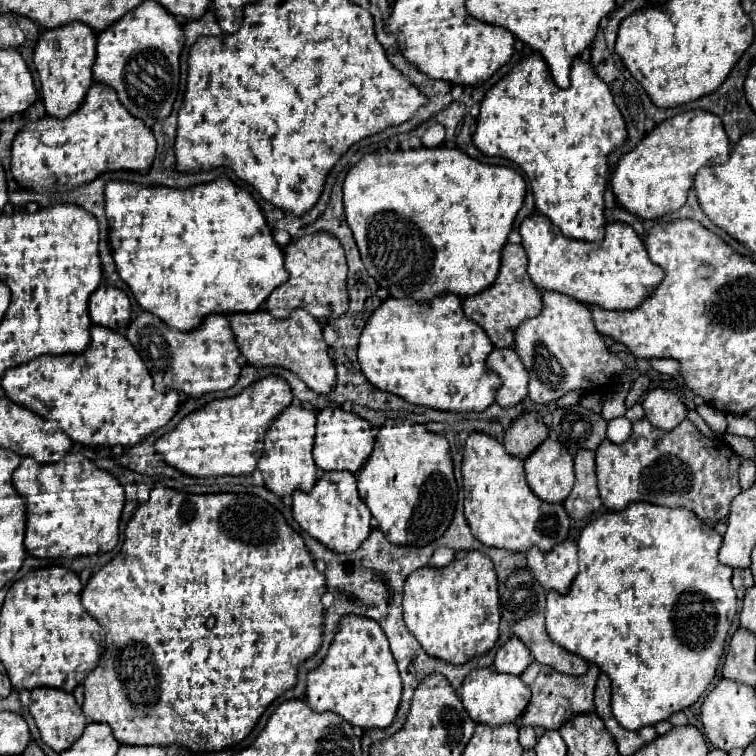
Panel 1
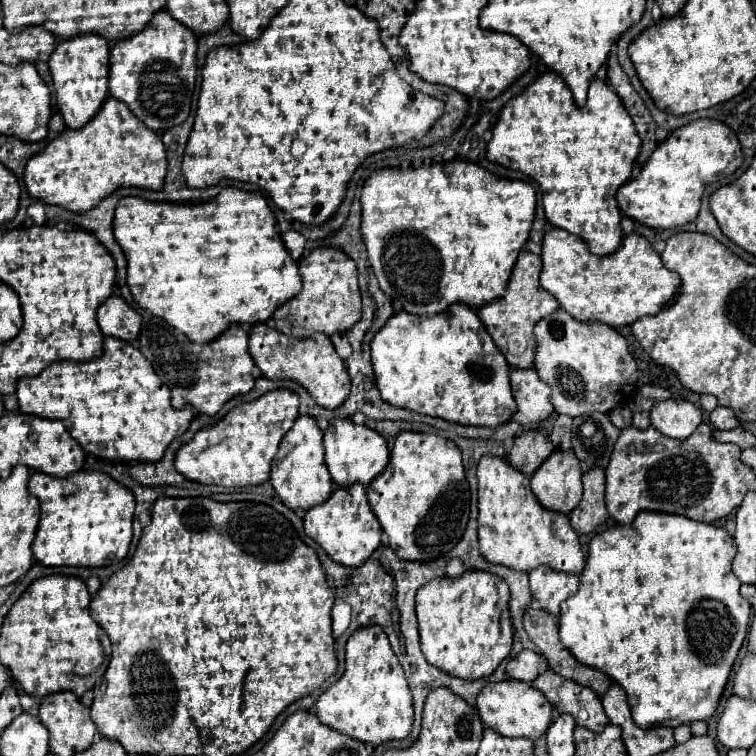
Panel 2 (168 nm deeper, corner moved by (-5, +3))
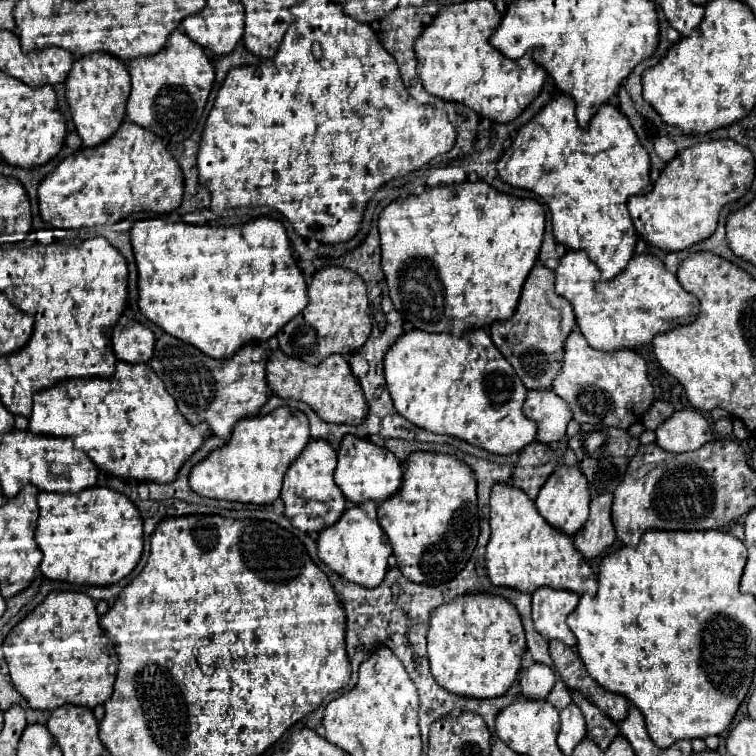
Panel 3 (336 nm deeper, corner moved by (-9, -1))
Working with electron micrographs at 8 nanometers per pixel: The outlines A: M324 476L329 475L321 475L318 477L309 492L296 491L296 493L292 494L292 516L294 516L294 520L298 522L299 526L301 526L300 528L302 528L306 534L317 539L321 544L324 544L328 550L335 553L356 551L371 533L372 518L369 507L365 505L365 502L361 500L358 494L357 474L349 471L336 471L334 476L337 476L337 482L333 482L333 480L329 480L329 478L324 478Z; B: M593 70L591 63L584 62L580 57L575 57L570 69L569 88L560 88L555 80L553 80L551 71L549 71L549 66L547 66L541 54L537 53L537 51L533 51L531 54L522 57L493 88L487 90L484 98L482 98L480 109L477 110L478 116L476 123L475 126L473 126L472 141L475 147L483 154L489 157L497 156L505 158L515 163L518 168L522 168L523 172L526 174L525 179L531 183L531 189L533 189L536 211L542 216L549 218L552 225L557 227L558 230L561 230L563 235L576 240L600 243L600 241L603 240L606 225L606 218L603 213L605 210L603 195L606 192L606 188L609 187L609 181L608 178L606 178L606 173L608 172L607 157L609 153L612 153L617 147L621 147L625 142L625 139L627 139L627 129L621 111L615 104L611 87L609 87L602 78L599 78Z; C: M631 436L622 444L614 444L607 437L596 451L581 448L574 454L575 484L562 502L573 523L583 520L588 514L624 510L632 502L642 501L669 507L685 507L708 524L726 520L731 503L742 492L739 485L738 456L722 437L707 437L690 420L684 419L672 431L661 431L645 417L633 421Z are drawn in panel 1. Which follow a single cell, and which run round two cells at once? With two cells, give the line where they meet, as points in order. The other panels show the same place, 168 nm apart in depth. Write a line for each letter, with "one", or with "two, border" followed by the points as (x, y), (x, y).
A: one
B: one
C: two, border (596, 451), (595, 478), (603, 509)

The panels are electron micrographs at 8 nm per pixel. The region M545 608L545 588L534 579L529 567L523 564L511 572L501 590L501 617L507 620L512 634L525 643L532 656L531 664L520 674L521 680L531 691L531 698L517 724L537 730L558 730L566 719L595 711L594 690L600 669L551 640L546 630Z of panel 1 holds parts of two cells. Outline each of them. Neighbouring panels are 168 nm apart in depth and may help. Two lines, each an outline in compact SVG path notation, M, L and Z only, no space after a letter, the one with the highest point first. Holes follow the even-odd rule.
M525 564L516 568L509 574L508 579L503 583L501 590L500 610L501 617L507 620L511 626L512 634L520 638L525 643L525 647L530 651L532 659L554 668L557 672L570 674L573 676L585 675L588 671L588 663L572 652L565 651L562 646L558 646L551 640L546 630L546 591L541 584L534 579L529 567Z
M532 659L531 664L520 674L521 680L531 691L531 698L517 724L519 726L531 726L537 730L541 730L541 728L543 730L558 730L566 722L566 719L577 714L594 712L594 690L599 673L599 667L593 663L588 663L587 673L576 677L557 672L554 668Z

